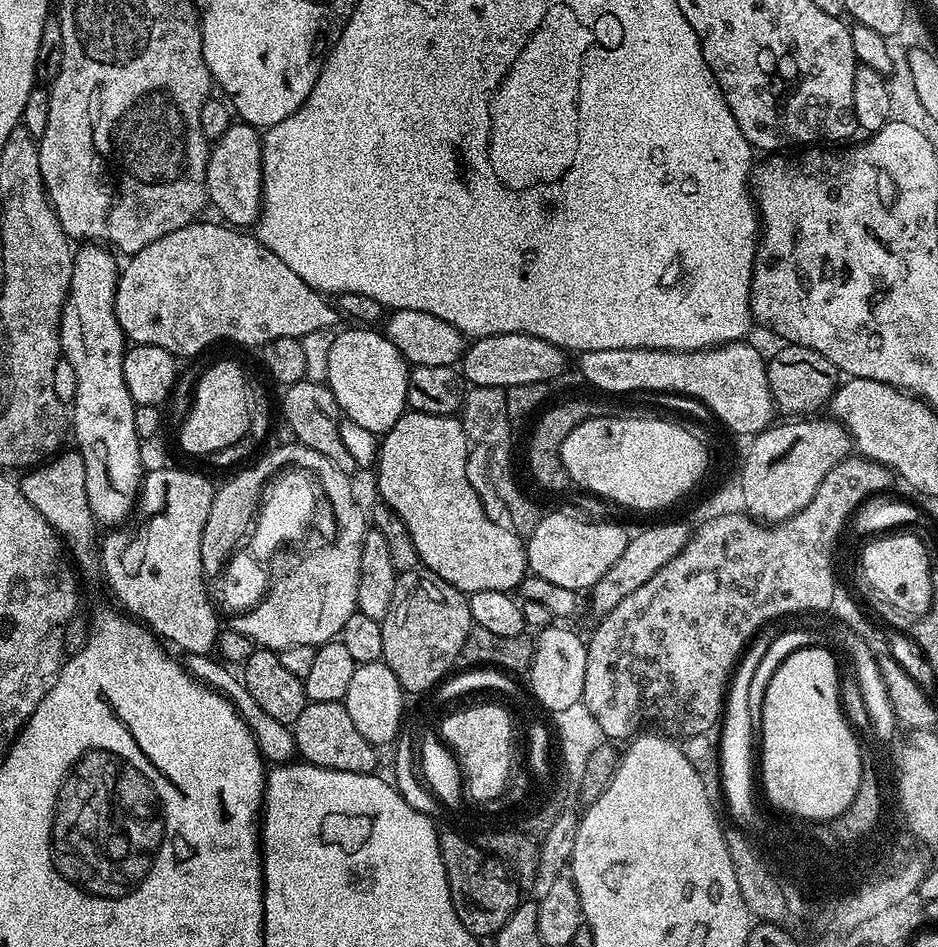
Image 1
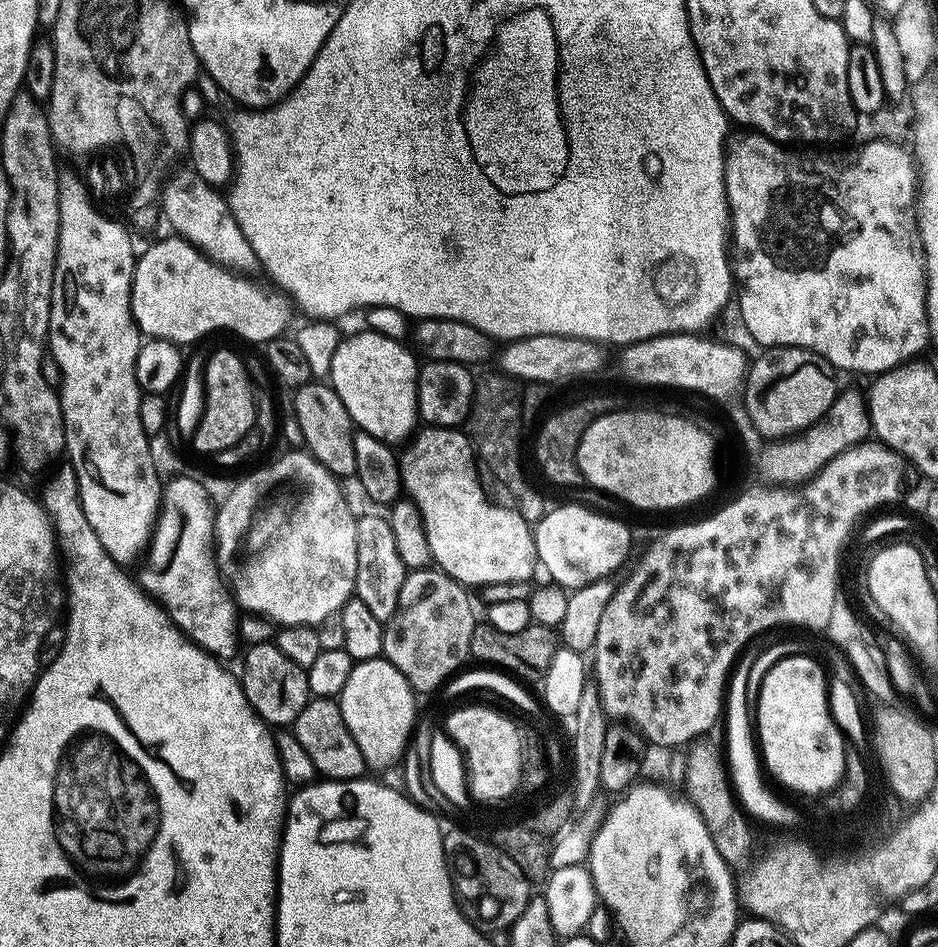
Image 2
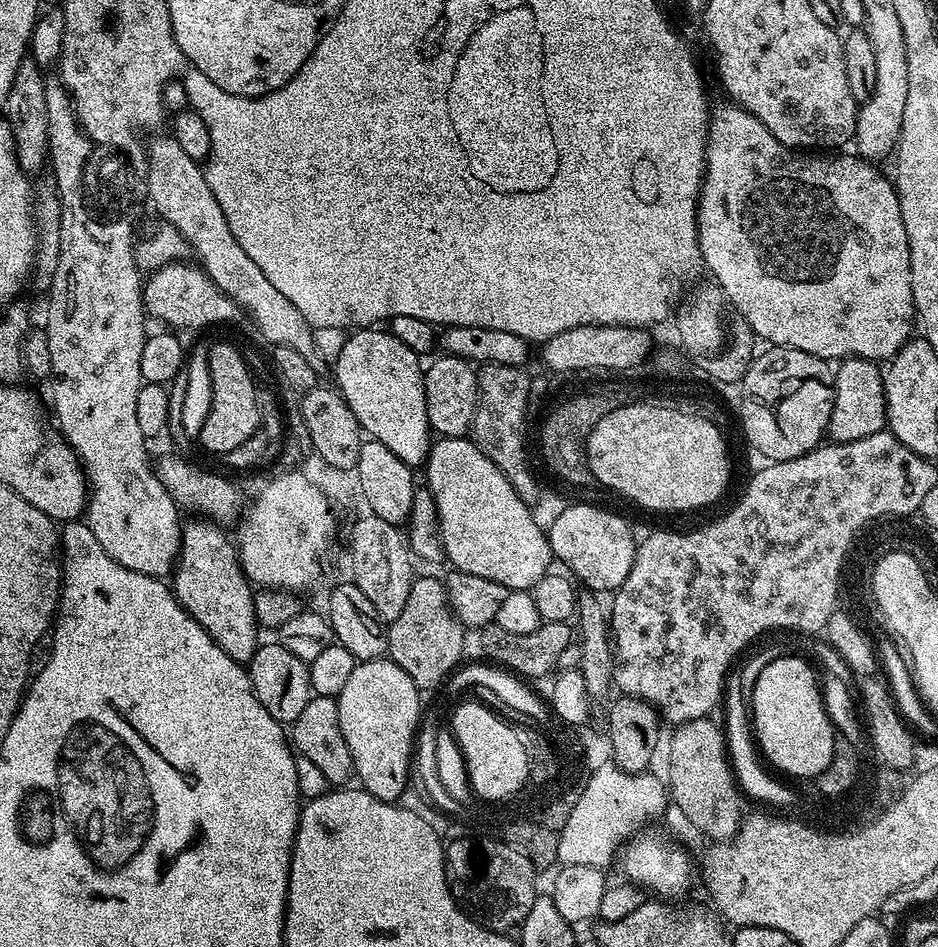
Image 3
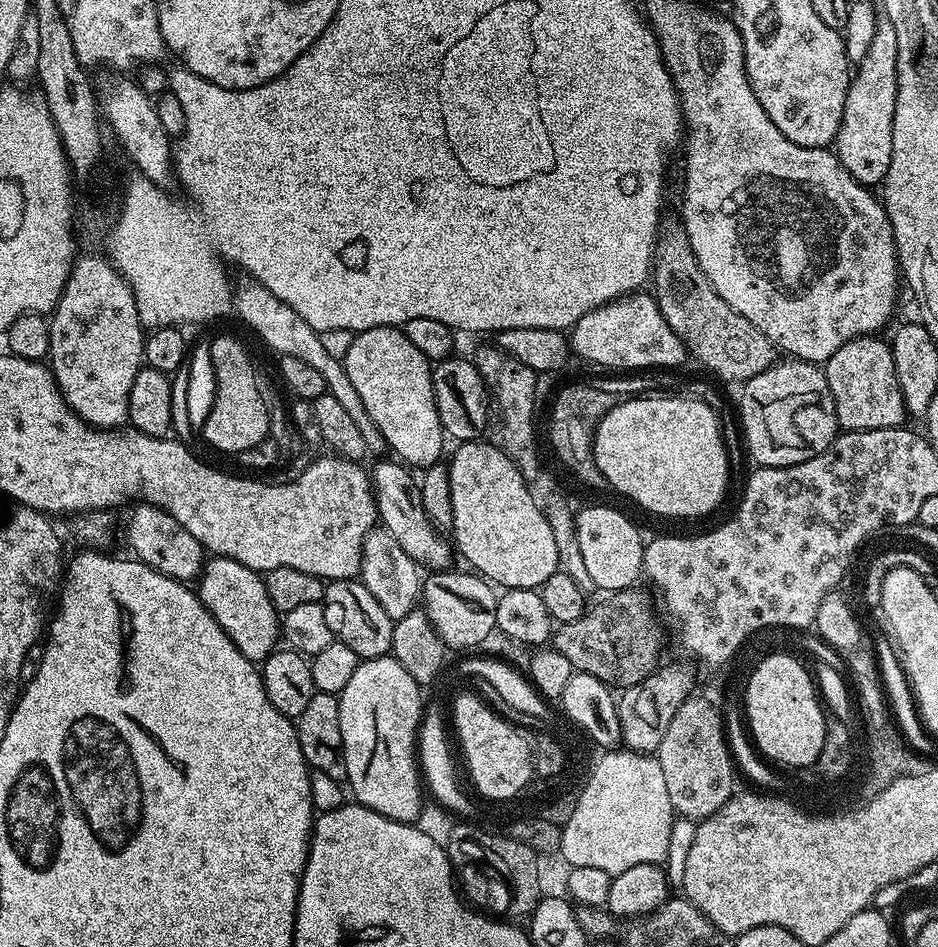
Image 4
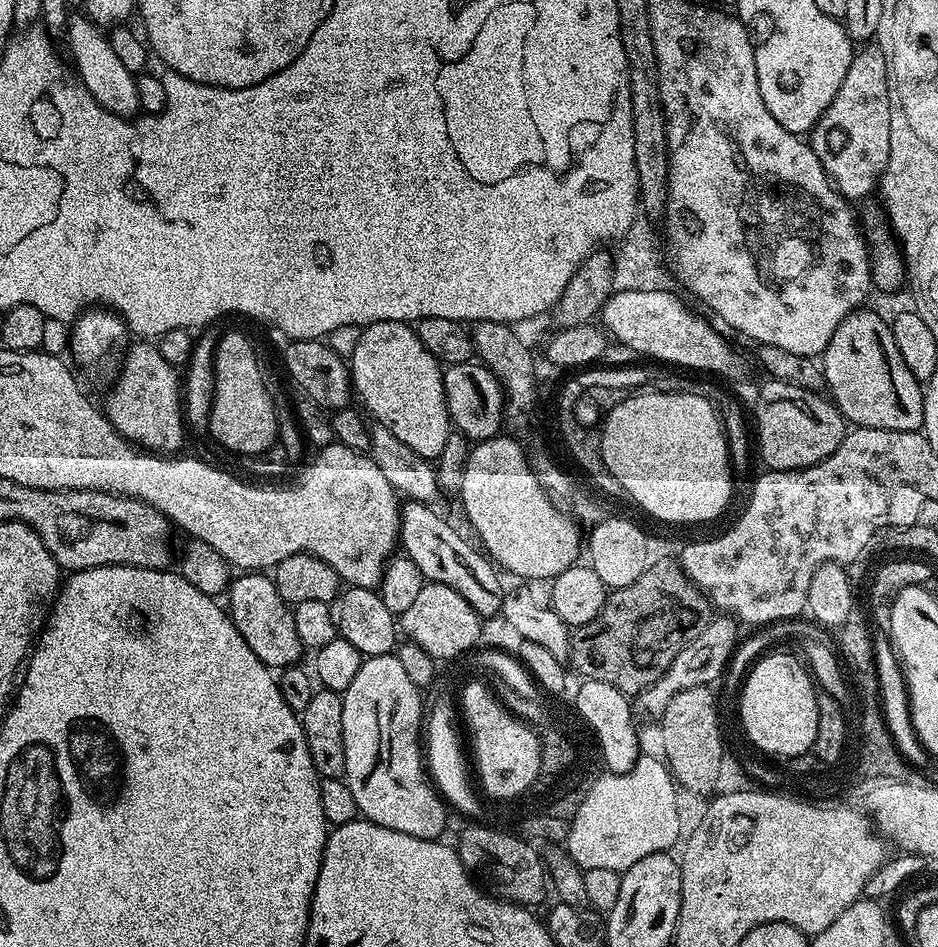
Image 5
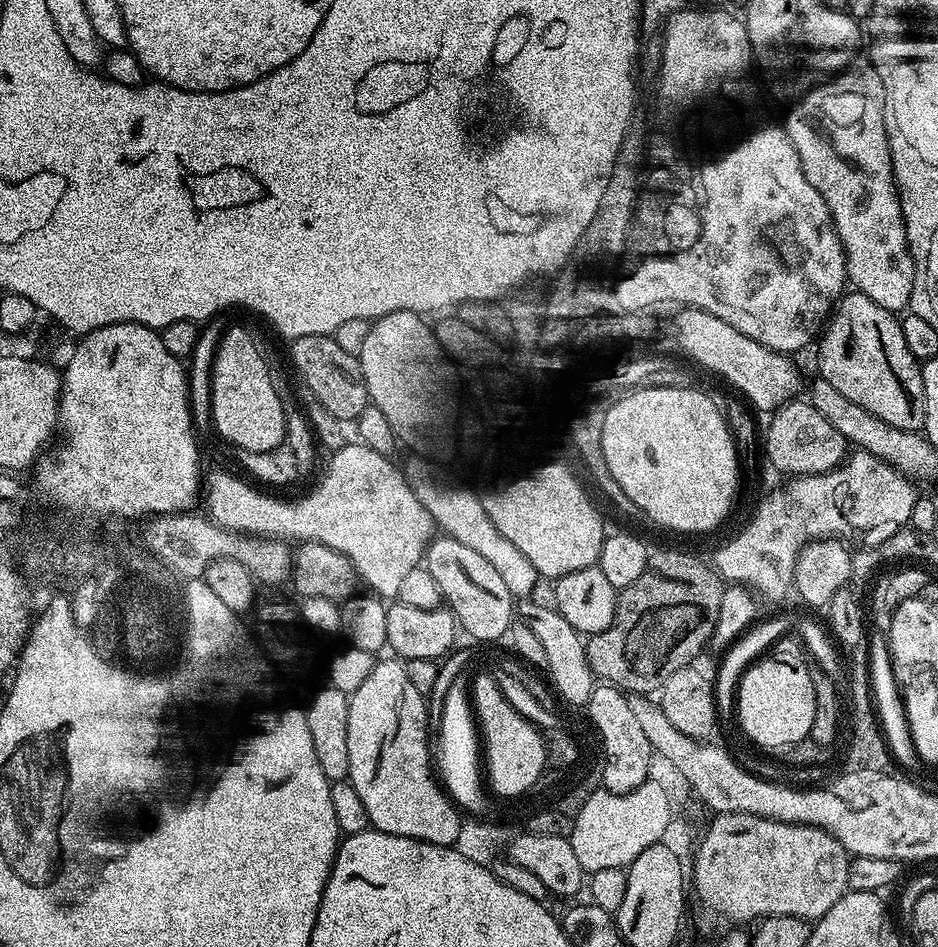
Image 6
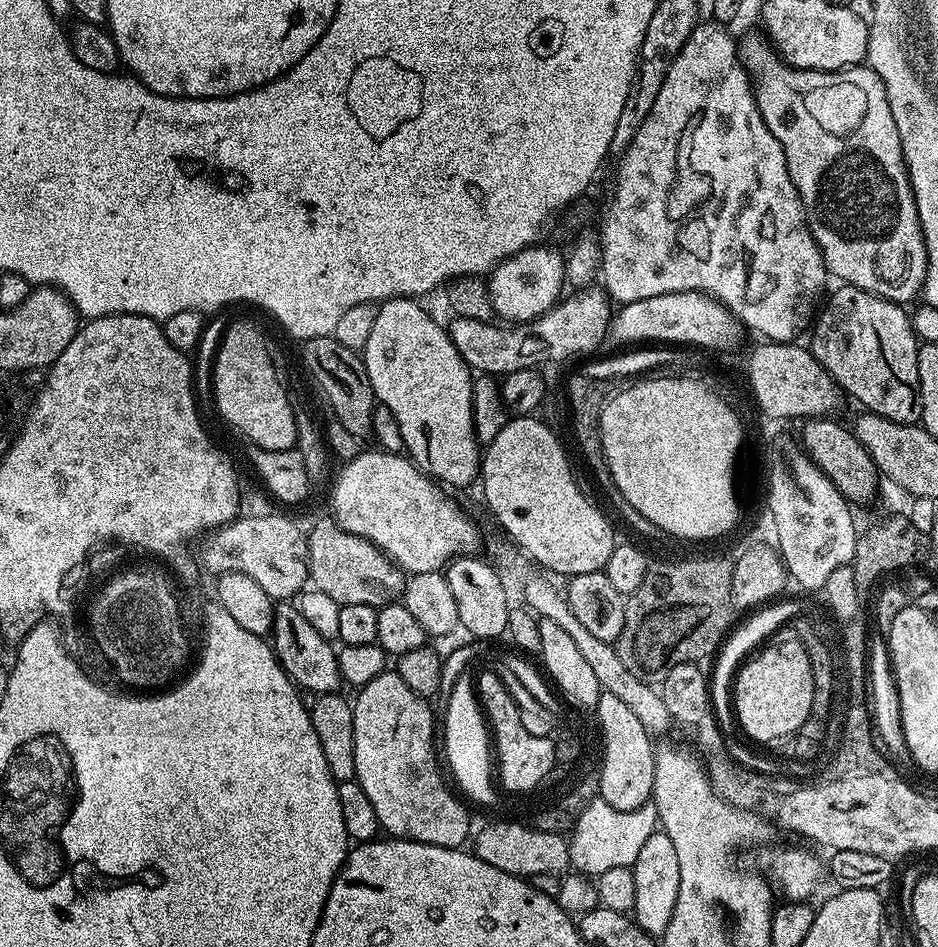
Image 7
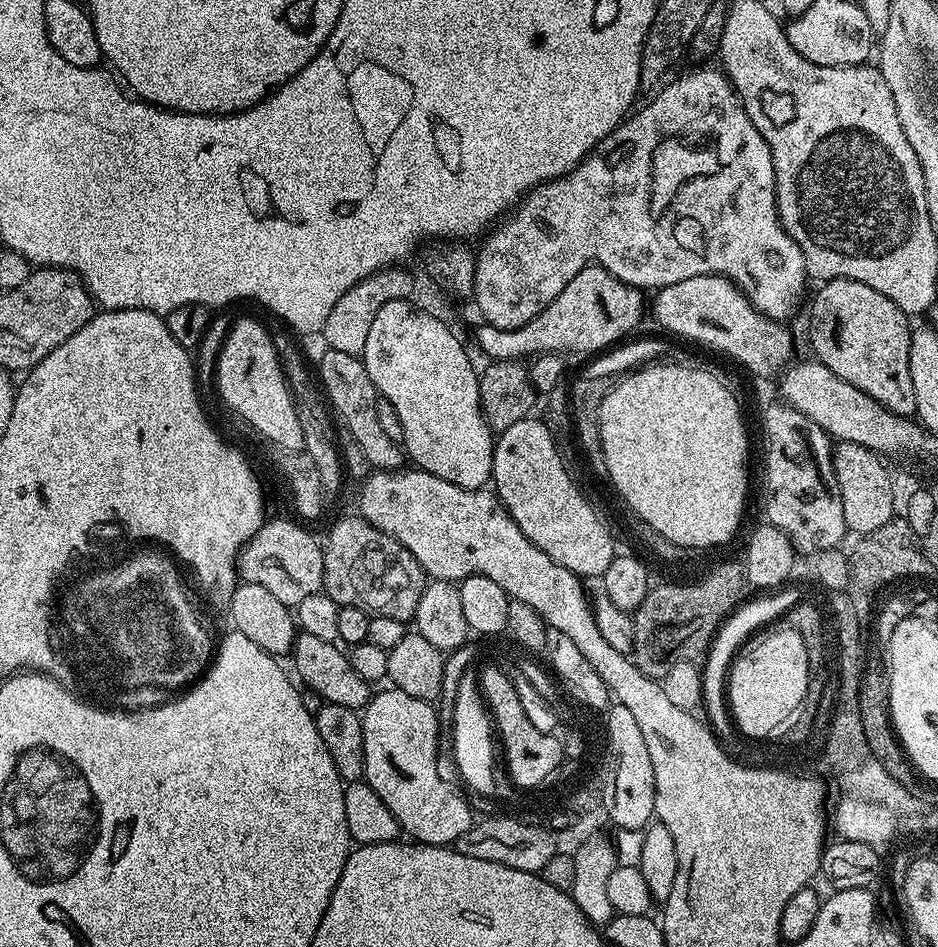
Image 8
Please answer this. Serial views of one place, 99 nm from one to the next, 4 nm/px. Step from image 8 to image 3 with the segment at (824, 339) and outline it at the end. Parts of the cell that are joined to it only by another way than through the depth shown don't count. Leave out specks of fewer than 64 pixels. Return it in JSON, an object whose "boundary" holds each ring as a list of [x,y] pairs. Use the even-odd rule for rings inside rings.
{"boundary":[[[860,356],[839,361],[834,372],[836,393],[830,410],[827,435],[837,444],[854,442],[870,434],[885,431],[888,415],[884,398],[884,373],[875,360],[863,360]],[[840,368],[840,369],[839,369]]]}

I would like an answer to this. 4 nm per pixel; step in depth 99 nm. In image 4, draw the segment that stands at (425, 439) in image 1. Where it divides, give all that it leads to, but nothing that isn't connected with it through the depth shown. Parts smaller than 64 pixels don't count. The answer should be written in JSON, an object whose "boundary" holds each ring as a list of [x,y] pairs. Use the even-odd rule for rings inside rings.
{"boundary":[[[464,442],[447,461],[450,478],[450,502],[452,503],[451,539],[457,553],[464,555],[464,560],[473,573],[501,589],[534,588],[546,582],[556,573],[558,549],[554,531],[550,522],[543,516],[542,510],[532,499],[530,490],[522,474],[505,452],[487,442]]]}

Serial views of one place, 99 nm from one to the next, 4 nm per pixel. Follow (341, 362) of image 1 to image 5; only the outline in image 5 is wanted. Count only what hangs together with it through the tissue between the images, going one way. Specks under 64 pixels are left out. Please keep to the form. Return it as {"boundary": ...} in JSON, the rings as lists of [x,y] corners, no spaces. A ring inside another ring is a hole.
{"boundary":[[[387,320],[367,325],[350,358],[350,371],[355,395],[372,411],[375,423],[386,426],[414,454],[422,454],[430,461],[440,457],[447,436],[454,431],[446,406],[444,368],[422,346],[411,323]]]}

